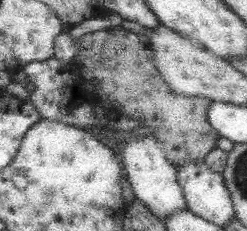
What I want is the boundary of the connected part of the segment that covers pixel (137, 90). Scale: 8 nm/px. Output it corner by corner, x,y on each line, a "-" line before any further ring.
119,25
90,32
77,40
81,45
81,52
71,61
72,67
81,74
87,87
95,89
95,97
99,97
97,101
103,107
113,107
115,113
111,113
112,115
126,115
143,123
141,125
145,125
158,140
164,143
167,157
171,162
179,165
191,160
205,161
210,151
219,148
217,147
217,139
221,135
214,130
209,118
211,99
194,98
180,94
162,78
154,60
154,44
150,33
132,33

